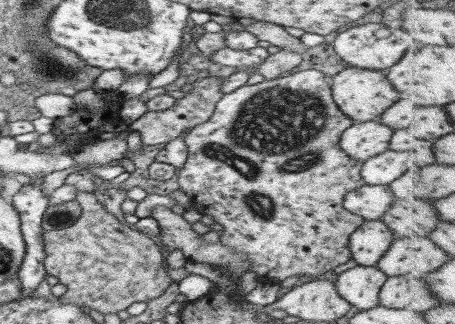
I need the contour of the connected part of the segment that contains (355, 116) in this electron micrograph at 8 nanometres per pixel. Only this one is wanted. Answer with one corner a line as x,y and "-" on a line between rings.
347,66
333,76
330,89
333,101
343,114
353,120
353,124
378,118
385,109
400,100
395,87
387,80
385,71
382,70

